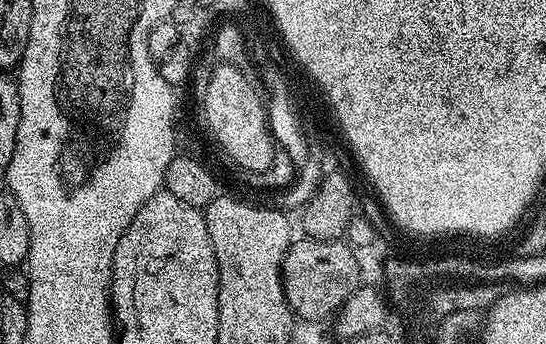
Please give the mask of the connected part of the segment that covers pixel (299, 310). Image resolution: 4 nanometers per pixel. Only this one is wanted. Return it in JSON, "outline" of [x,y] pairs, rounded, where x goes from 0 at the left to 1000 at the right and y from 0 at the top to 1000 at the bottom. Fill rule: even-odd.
{"outline":[[[575,698],[535,701],[533,718],[518,759],[518,846],[526,863],[526,881],[533,887],[533,910],[542,927],[557,936],[590,939],[592,924],[604,927],[632,881],[634,828],[637,823],[637,744],[630,724],[634,701],[581,703]]]}

